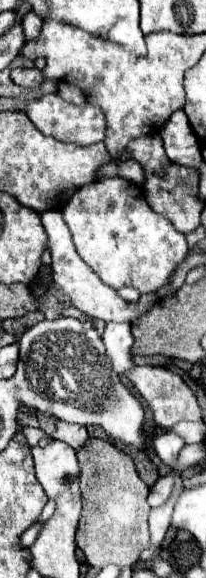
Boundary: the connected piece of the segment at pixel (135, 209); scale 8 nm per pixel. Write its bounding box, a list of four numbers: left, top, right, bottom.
[64,177,188,293]

